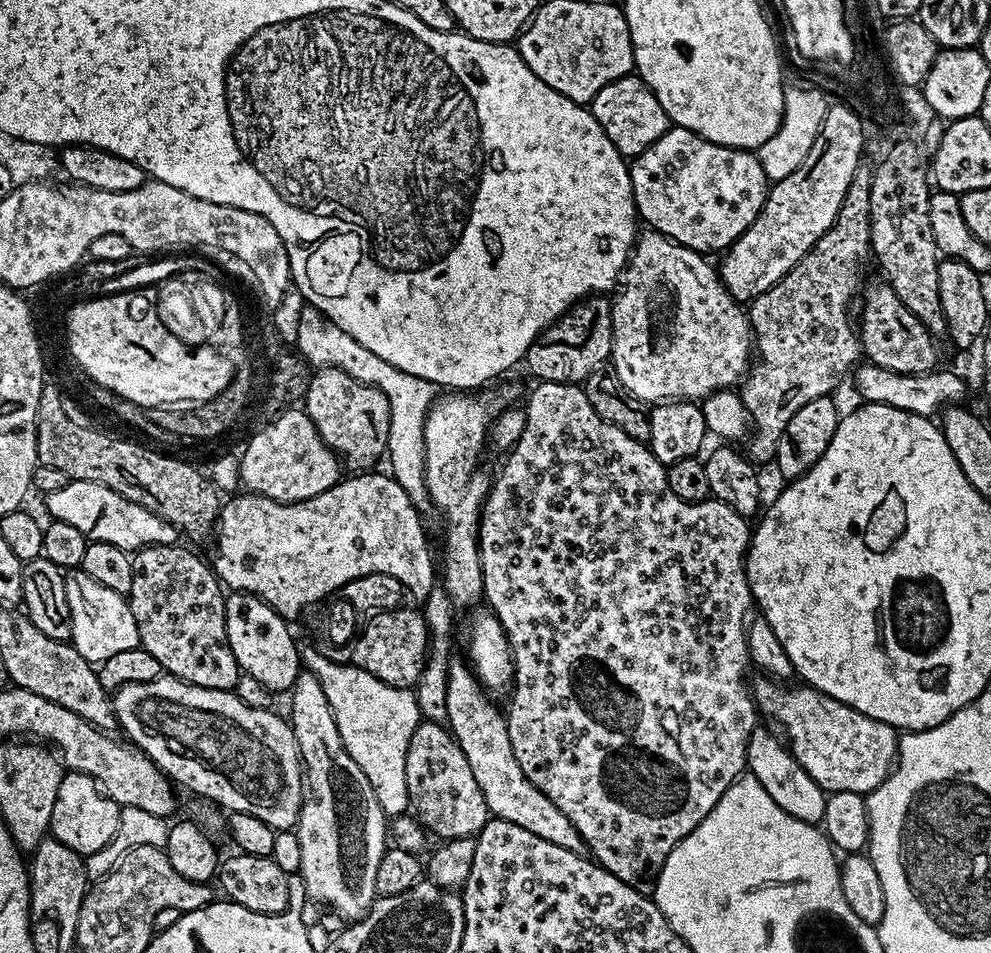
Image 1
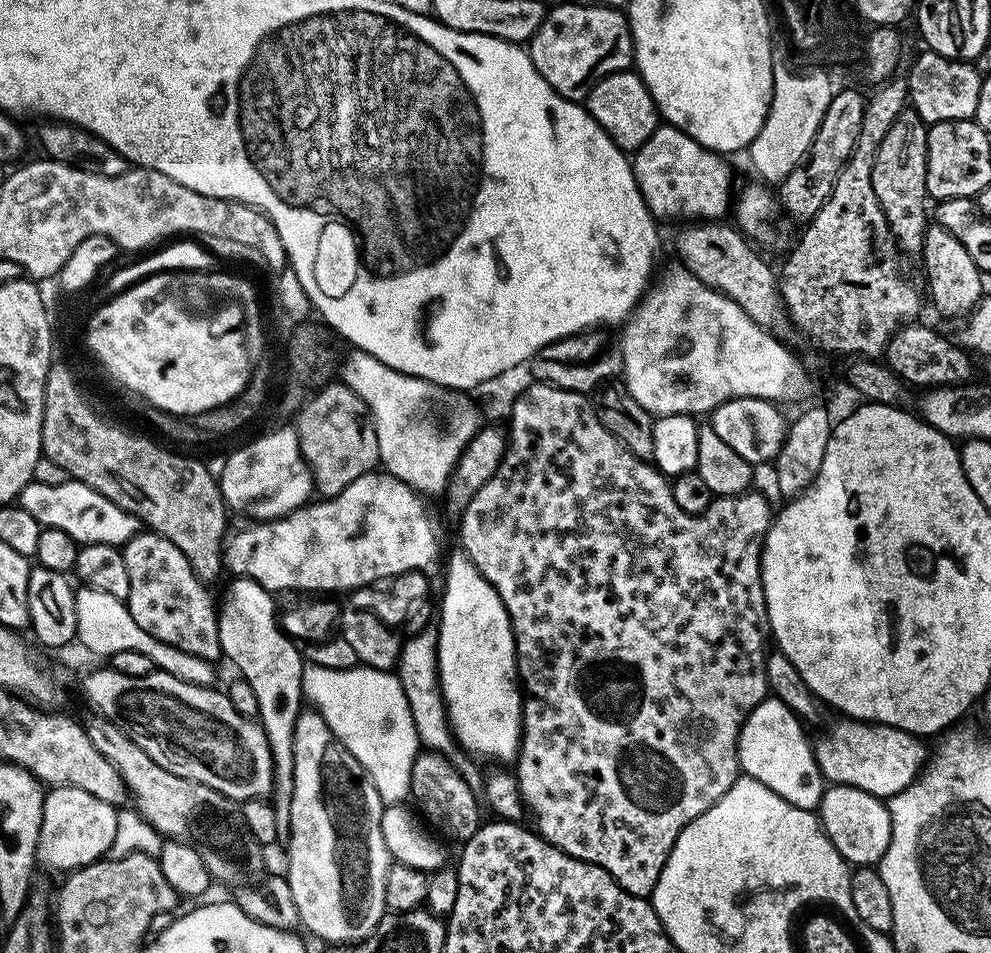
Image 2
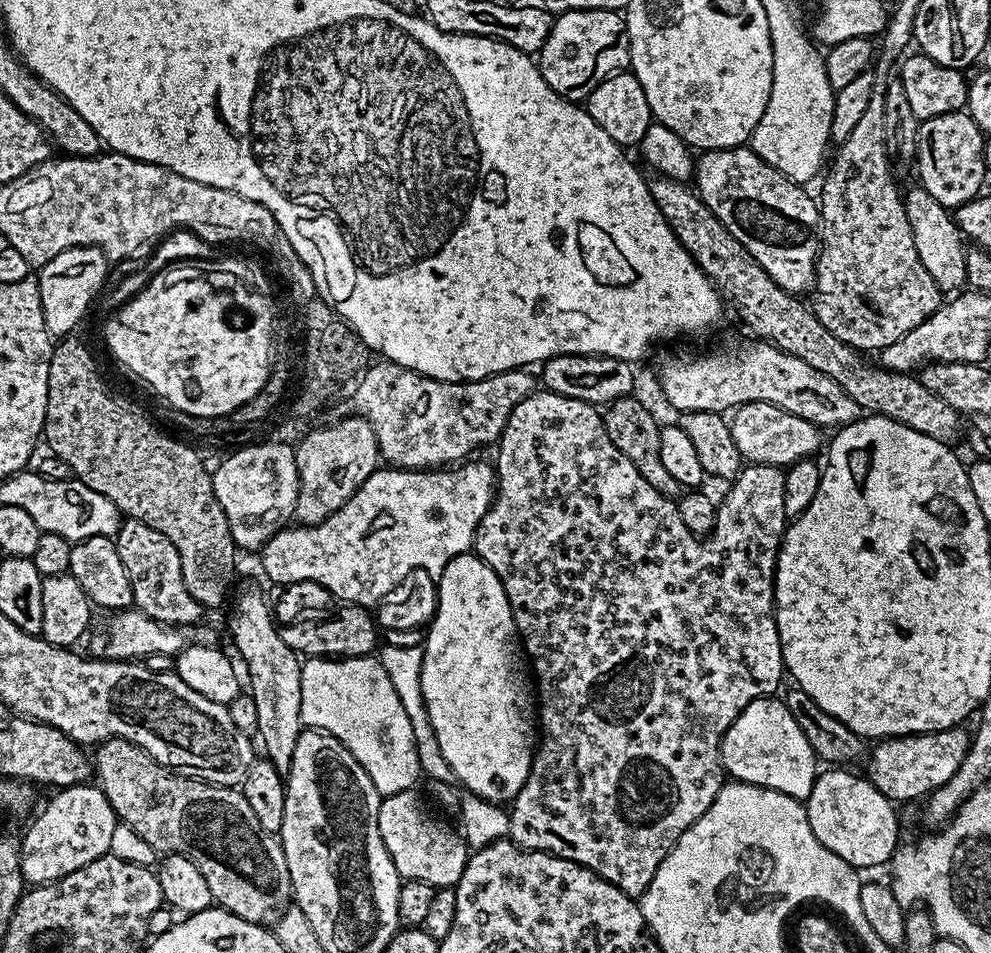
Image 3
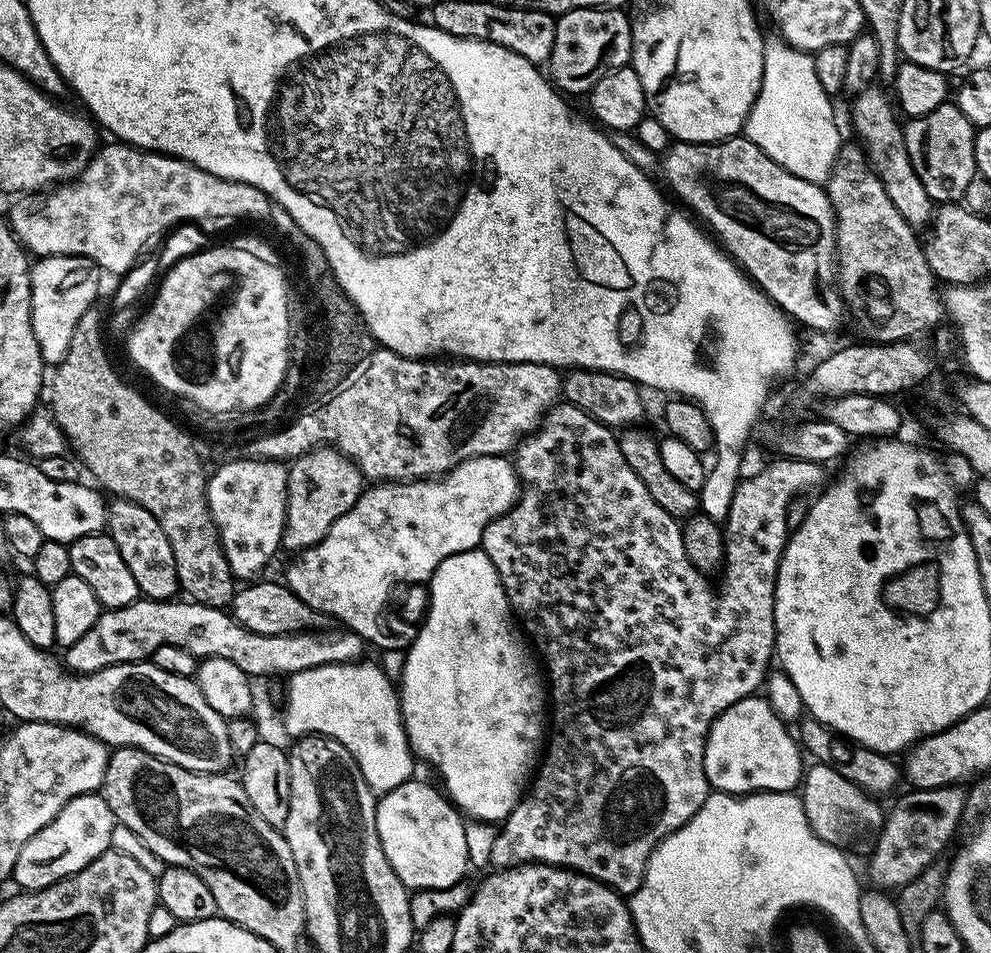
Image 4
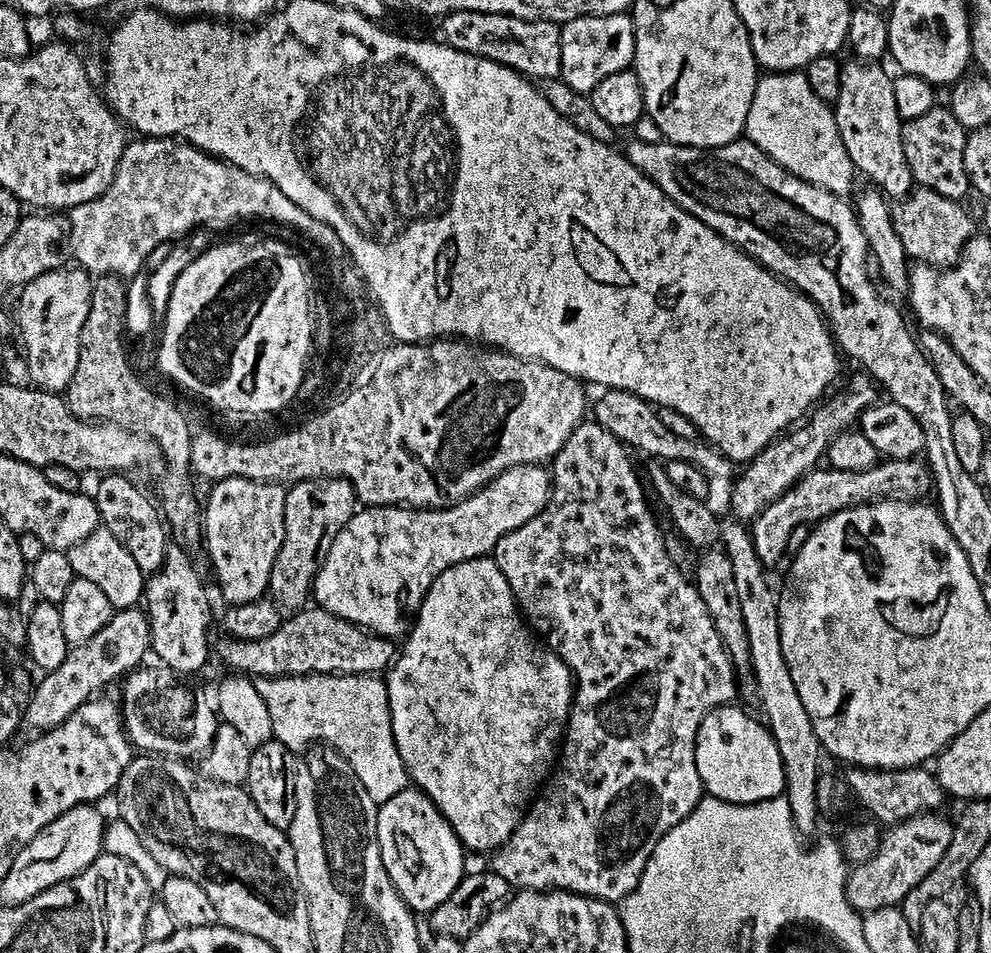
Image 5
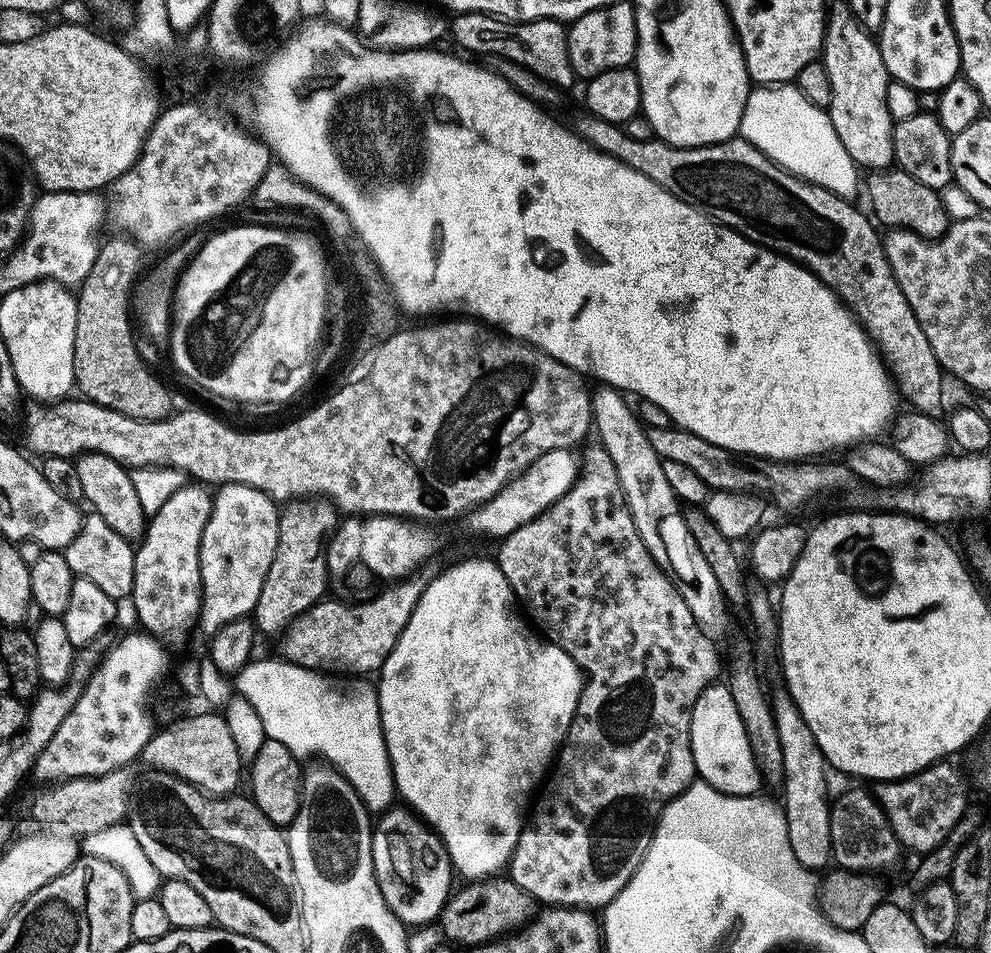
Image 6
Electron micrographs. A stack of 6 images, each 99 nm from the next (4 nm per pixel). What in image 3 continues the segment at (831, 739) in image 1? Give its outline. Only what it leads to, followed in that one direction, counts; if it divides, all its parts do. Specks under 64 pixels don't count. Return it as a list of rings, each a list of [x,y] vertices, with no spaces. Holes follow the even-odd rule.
[[[963,727],[947,728],[941,732],[917,732],[914,736],[889,736],[880,738],[871,745],[867,753],[868,771],[866,777],[886,799],[899,802],[899,800],[916,800],[927,797],[938,786],[950,782],[952,775],[962,766],[965,754],[968,753],[969,733],[964,733]]]

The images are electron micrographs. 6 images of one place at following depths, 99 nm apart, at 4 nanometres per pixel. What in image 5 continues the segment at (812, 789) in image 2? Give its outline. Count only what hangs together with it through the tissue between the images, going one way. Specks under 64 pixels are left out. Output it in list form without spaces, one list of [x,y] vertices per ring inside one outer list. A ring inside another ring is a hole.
[[[736,706],[713,708],[700,723],[696,735],[696,765],[705,793],[727,804],[756,804],[759,800],[770,800],[781,795],[785,791],[784,770],[774,737],[760,720],[758,722],[742,709],[732,707]]]

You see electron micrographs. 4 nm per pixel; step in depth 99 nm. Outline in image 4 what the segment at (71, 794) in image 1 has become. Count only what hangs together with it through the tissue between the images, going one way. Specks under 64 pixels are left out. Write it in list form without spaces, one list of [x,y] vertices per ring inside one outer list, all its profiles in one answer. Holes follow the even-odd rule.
[[[103,795],[74,797],[45,828],[38,830],[38,834],[34,834],[30,842],[26,842],[26,846],[22,846],[22,854],[18,854],[11,879],[17,880],[21,889],[38,892],[67,876],[76,875],[112,848],[112,831],[117,823]]]

